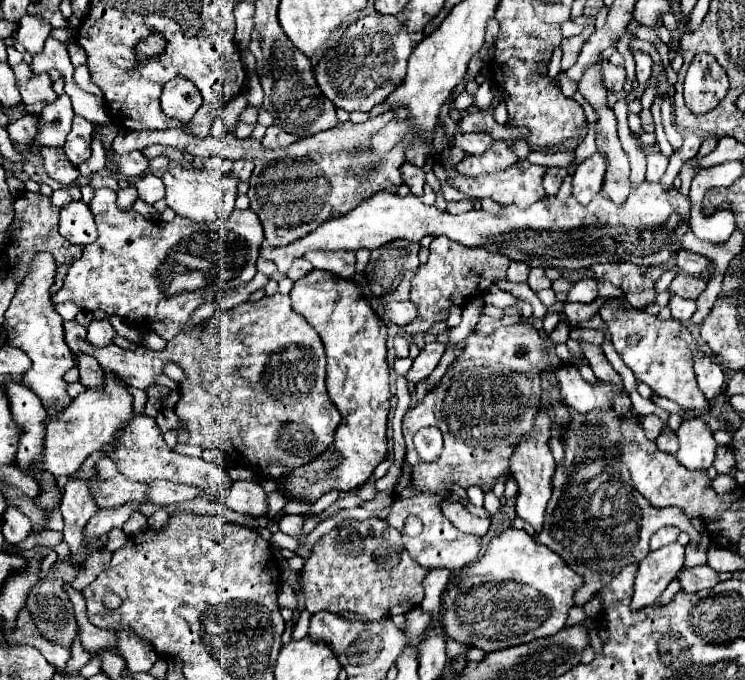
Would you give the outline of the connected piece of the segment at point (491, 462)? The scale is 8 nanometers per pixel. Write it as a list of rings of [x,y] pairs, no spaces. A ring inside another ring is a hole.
[[[531,323],[499,327],[485,337],[471,331],[465,339],[463,353],[449,365],[441,383],[433,387],[417,407],[405,413],[403,437],[407,453],[403,471],[393,489],[395,499],[391,513],[385,523],[401,533],[405,549],[421,567],[445,567],[449,571],[459,571],[479,557],[481,539],[475,535],[459,533],[443,517],[441,501],[449,497],[453,485],[479,485],[487,493],[493,489],[501,475],[505,479],[513,475],[511,455],[523,437],[529,435],[541,401],[541,387],[535,383],[539,381],[539,375],[535,371],[527,371],[525,365],[543,363],[549,359],[543,351],[543,337]],[[429,425],[441,429],[445,447],[437,461],[423,463],[415,455],[413,435],[415,431]],[[411,515],[423,523],[423,533],[419,537],[407,537],[403,531],[403,525]]]

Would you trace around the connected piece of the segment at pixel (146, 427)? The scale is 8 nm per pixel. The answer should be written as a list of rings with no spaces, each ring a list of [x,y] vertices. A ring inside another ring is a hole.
[[[135,415],[131,421],[131,427],[123,433],[123,439],[119,439],[119,447],[109,453],[109,457],[117,463],[119,471],[135,481],[153,481],[153,479],[169,479],[177,483],[207,487],[211,495],[223,495],[227,491],[227,483],[231,483],[229,475],[215,463],[207,463],[199,457],[185,457],[177,455],[163,439],[163,433],[153,417],[147,415]]]

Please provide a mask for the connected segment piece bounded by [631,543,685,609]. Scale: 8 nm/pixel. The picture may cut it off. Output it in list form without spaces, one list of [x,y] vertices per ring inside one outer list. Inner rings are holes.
[[[671,543],[657,551],[651,551],[639,563],[631,607],[639,609],[639,607],[655,603],[655,599],[683,569],[683,563],[685,563],[685,547],[681,543]]]

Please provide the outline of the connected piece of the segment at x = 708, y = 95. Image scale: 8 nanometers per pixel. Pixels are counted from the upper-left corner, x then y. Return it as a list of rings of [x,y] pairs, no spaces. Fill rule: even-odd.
[[[701,53],[689,65],[685,77],[685,103],[693,113],[703,113],[715,107],[723,93],[727,93],[729,81],[725,71],[715,59]]]

